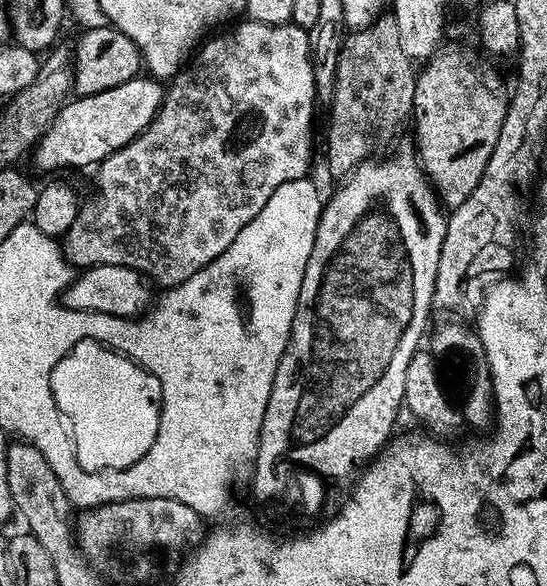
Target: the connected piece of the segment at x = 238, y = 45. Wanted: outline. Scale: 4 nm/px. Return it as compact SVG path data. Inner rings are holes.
M244 22L222 35L214 34L206 38L196 48L188 66L178 71L164 88L161 107L151 125L147 125L147 129L143 129L139 137L123 145L123 149L111 153L102 163L97 164L97 196L86 207L84 204L78 210L75 225L71 225L71 229L67 229L63 237L63 254L74 268L119 265L139 272L150 284L158 283L161 289L178 287L180 283L187 281L187 277L215 261L215 257L219 257L228 249L231 241L235 241L241 230L257 216L259 209L267 205L267 197L271 197L271 193L275 193L279 185L306 178L310 174L309 162L313 159L313 106L318 106L319 100L313 77L313 58L309 53L309 32L290 22L279 25Z

